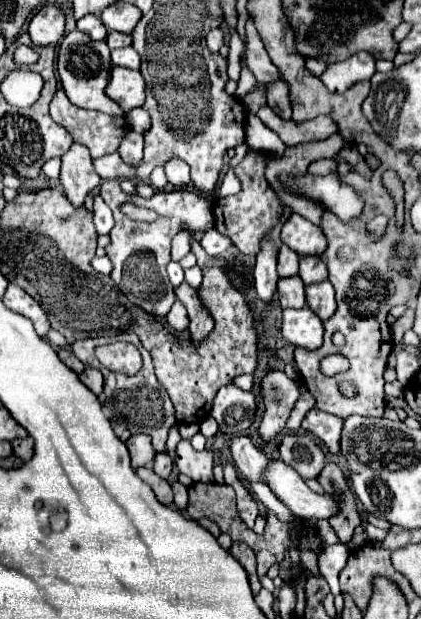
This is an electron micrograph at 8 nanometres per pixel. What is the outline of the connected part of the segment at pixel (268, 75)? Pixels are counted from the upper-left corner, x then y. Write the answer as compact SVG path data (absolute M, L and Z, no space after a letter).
M249 18L245 25L246 30L246 46L245 57L247 57L247 65L253 71L255 79L259 83L273 83L273 81L281 81L281 71L277 71L277 67L271 63L261 39L255 35L253 20Z

